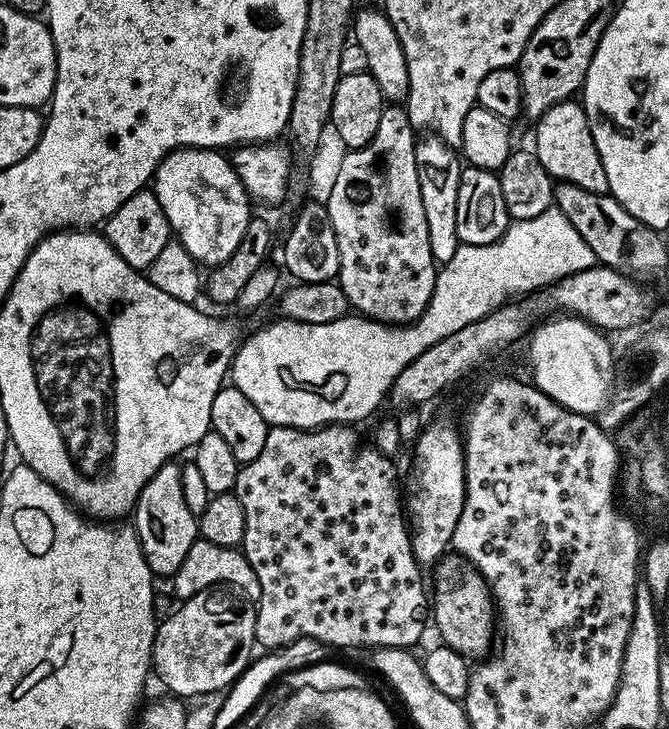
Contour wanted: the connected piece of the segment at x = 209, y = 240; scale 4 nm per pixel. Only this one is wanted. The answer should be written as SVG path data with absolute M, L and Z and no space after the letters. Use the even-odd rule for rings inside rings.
M175 148L156 168L150 188L162 202L175 239L201 266L226 262L238 250L238 242L242 242L242 234L246 234L246 226L254 216L247 190L233 170L231 159L220 150Z

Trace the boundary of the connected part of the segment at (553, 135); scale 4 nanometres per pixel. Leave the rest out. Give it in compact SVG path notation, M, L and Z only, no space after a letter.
M572 98L558 102L546 109L535 124L534 151L553 181L582 186L582 190L591 192L608 192L606 170L602 170L602 158L598 158L598 146L594 146L594 134L590 134L583 103Z

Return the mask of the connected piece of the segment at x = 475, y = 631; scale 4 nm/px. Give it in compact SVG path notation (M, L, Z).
M445 554L434 566L434 572L436 592L434 588L430 596L430 616L434 624L436 620L439 639L465 658L487 657L494 648L492 635L498 632L498 613L484 576L465 556L455 554Z

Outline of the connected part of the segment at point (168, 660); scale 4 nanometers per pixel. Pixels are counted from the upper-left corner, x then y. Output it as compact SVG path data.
M223 587L208 588L204 592L194 594L194 598L183 601L173 616L159 621L152 647L152 668L160 675L160 680L169 688L171 695L176 698L194 696L201 698L208 692L224 692L236 683L254 659L256 642L257 609L243 596Z

